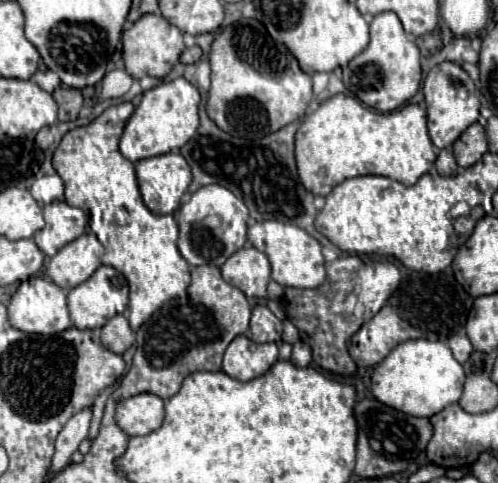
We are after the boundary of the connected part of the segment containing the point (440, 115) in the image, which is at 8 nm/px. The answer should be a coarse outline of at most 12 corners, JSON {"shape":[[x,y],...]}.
{"shape":[[436,64],[424,80],[428,132],[436,148],[480,118],[468,72]]}

